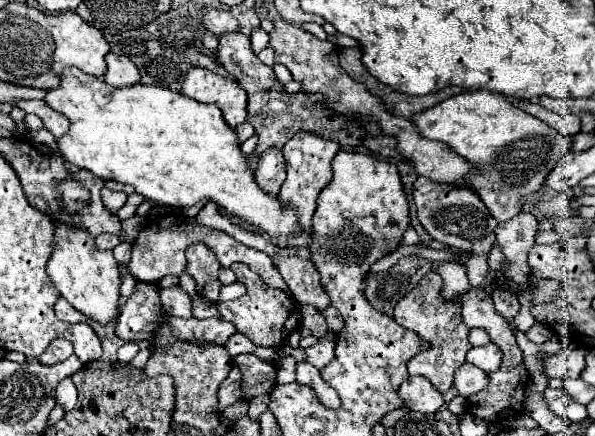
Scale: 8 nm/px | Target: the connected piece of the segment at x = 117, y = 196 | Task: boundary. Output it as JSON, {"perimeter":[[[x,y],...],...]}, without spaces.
{"perimeter":[[[102,189],[102,201],[104,201],[104,205],[106,205],[110,211],[114,211],[114,213],[116,213],[116,211],[126,203],[126,193]]]}

